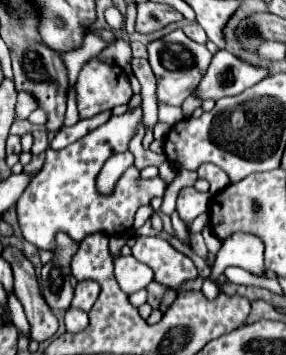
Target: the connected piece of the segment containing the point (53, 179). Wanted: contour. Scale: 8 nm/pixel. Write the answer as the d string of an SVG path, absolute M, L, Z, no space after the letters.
M136 107L134 111L126 111L124 115L112 117L104 127L94 129L80 141L68 145L66 149L46 151L44 167L28 183L16 203L20 231L26 241L44 251L56 251L56 233L66 233L76 243L80 243L86 235L92 233L104 233L112 237L132 229L132 221L138 207L148 205L154 197L162 197L166 181L160 175L154 179L142 179L138 169L128 169L118 181L114 193L104 197L96 191L96 175L100 173L108 157L128 149L128 141L140 121L142 109Z

